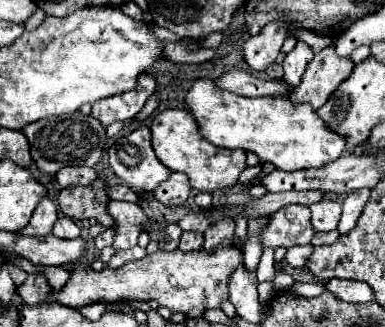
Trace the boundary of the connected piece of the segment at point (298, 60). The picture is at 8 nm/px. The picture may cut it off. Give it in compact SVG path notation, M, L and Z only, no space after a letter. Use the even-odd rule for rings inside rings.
M297 41L293 51L283 61L283 69L285 69L283 81L287 81L287 85L291 85L291 89L295 89L301 83L301 77L303 77L311 59L313 59L311 47L303 41Z

